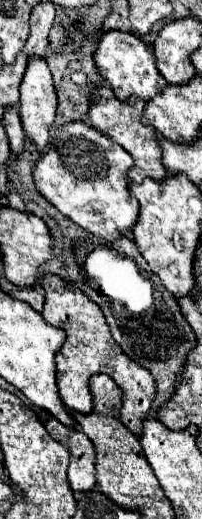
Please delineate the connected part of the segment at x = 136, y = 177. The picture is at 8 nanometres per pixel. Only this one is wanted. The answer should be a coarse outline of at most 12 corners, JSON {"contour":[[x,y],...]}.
{"contour":[[91,93],[89,125],[133,157],[127,177],[163,181],[155,129],[141,123],[145,101]]}

